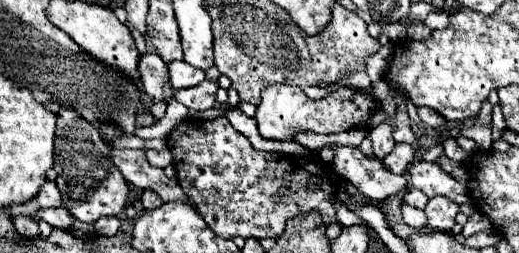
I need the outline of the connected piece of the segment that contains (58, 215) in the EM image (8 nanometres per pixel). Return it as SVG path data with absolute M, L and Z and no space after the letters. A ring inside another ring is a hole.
M63 207L59 209L47 209L47 211L39 211L37 219L41 221L47 221L51 227L61 227L61 229L67 229L67 225L71 225L75 219L71 217L69 211L65 211Z

